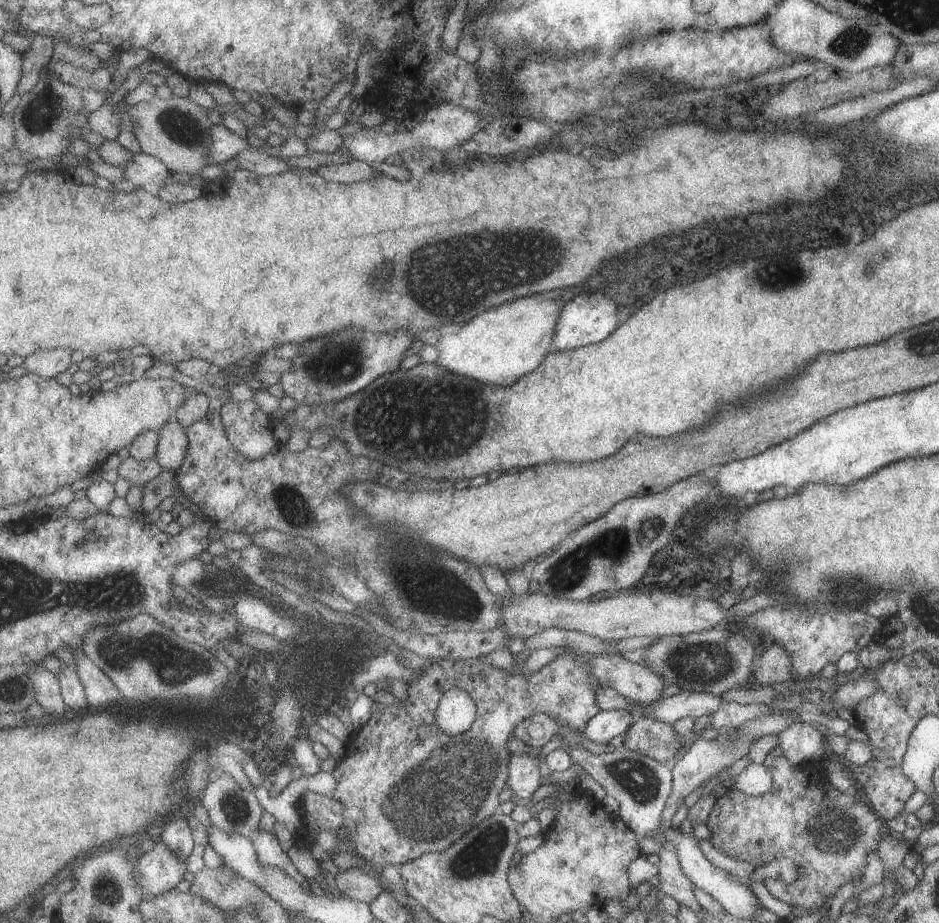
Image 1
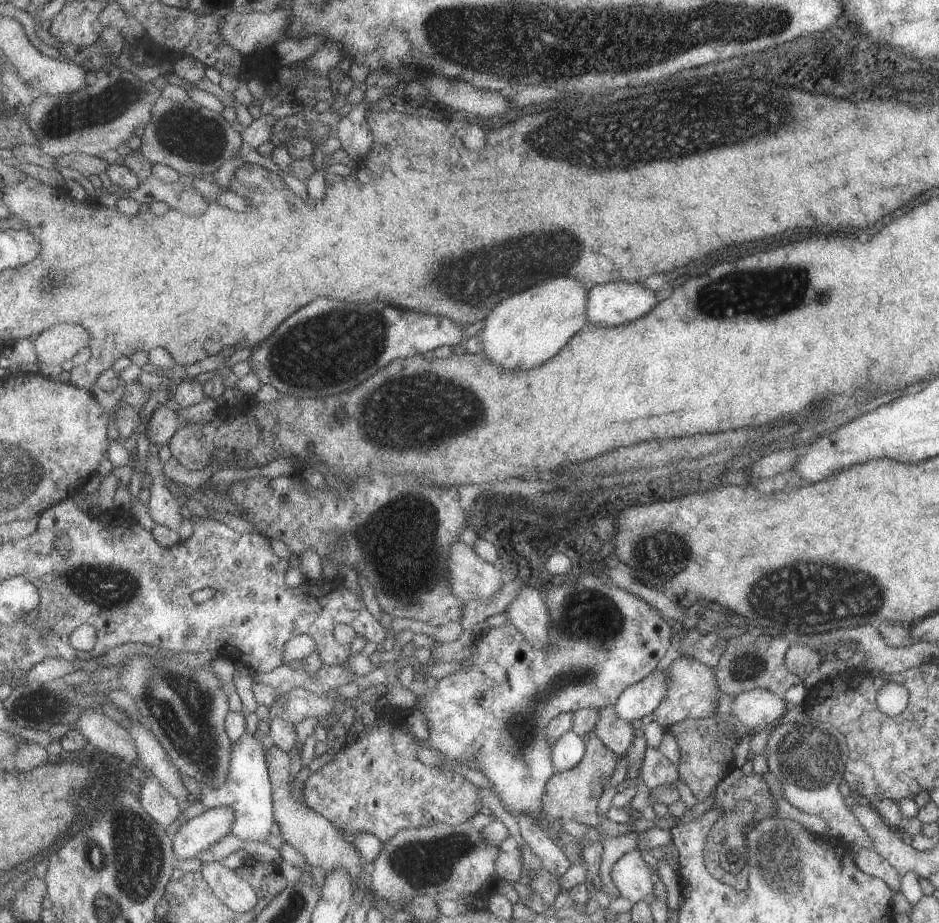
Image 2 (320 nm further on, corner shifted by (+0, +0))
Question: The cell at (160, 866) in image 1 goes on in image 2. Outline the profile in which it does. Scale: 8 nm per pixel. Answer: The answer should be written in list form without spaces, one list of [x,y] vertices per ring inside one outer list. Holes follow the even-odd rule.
[[[233,806],[213,807],[185,822],[174,835],[174,851],[178,860],[193,858],[232,834],[236,821]]]

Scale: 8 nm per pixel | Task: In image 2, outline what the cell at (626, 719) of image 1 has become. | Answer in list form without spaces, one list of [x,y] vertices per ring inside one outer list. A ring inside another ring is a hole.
[[[663,670],[652,671],[646,679],[627,687],[614,705],[613,712],[617,714],[617,718],[631,723],[649,716],[665,696],[665,676],[667,674]]]

